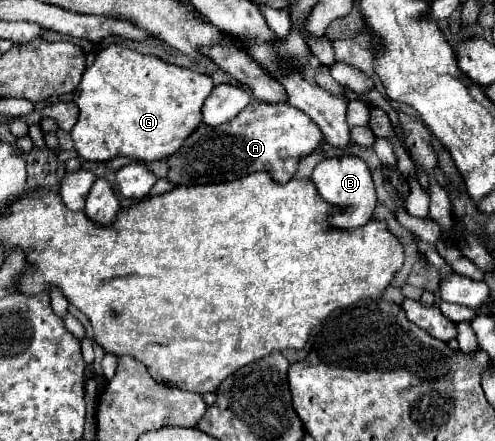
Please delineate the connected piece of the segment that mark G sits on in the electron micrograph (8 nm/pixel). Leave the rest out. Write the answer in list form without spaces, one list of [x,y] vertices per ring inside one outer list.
[[[108,44],[98,50],[92,66],[88,66],[82,82],[78,84],[80,92],[76,90],[72,98],[72,102],[80,108],[78,122],[70,132],[76,152],[84,160],[92,162],[104,162],[114,156],[130,156],[146,162],[162,160],[174,154],[184,144],[186,136],[192,134],[194,128],[202,122],[200,108],[210,96],[212,88],[212,78],[206,74],[168,64],[156,56],[140,54],[138,50],[130,50],[120,44]]]

